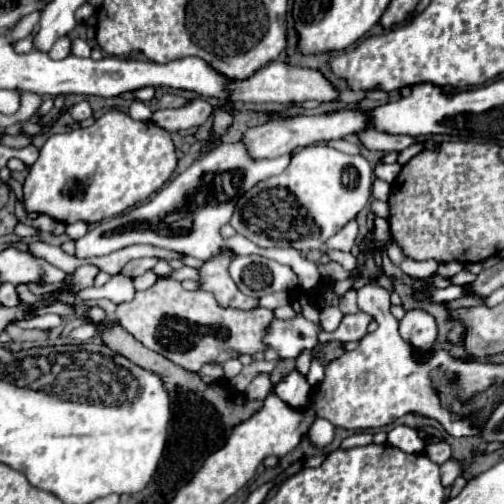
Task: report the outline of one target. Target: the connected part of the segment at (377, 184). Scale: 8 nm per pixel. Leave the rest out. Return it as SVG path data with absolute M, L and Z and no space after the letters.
M375 178L375 182L373 182L373 198L387 202L387 198L389 198L389 190L391 190L391 186L389 186L387 182Z

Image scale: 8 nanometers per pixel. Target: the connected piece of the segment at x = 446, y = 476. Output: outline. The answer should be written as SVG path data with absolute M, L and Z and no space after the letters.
M447 460L445 464L441 464L441 484L443 486L451 486L455 482L455 478L461 474L461 462L457 460Z

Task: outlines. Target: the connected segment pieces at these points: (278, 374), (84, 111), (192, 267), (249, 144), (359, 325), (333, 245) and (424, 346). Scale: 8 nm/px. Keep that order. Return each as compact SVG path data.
M285 360L285 362L279 362L277 364L277 368L271 372L271 380L273 380L273 384L275 382L279 382L287 372L291 372L295 368L295 362L293 360Z
M79 102L79 104L75 104L73 108L71 108L71 118L75 120L75 122L83 122L83 120L87 120L87 118L91 118L91 106L89 106L89 102Z
M185 258L183 262L185 262L185 266L175 270L171 278L179 280L179 282L183 282L183 280L195 280L197 282L199 280L199 264L203 264L203 262L197 258Z
M341 110L335 114L321 114L321 116L297 116L297 118L283 118L283 120L271 120L261 126L249 128L241 142L247 148L247 154L253 160L263 160L263 158L277 158L289 152L295 152L297 148L311 146L317 142L329 142L329 140L339 140L345 138L347 134L357 134L367 126L367 116L361 114L359 110Z
M357 312L353 316L343 316L339 328L331 334L327 334L327 340L341 340L341 342L357 342L365 336L367 332L367 324L373 318L365 312Z
M349 222L345 228L341 228L333 238L327 240L327 248L329 250L341 250L341 252L351 252L351 248L355 246L355 238L357 238L357 222Z
M411 310L399 322L399 332L407 342L411 342L419 350L417 358L423 360L423 354L433 350L433 346L435 346L437 324L435 324L433 316L429 316L427 312Z

